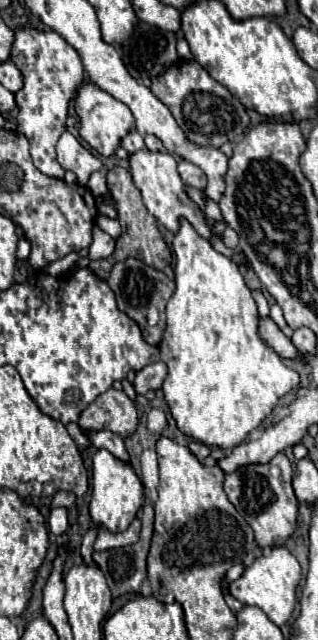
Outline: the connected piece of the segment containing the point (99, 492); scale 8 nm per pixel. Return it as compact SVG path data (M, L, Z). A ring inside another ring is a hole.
M99 449L93 457L93 491L89 503L89 515L95 527L105 527L107 531L121 533L137 517L143 505L143 485L129 463L119 461L107 449Z

